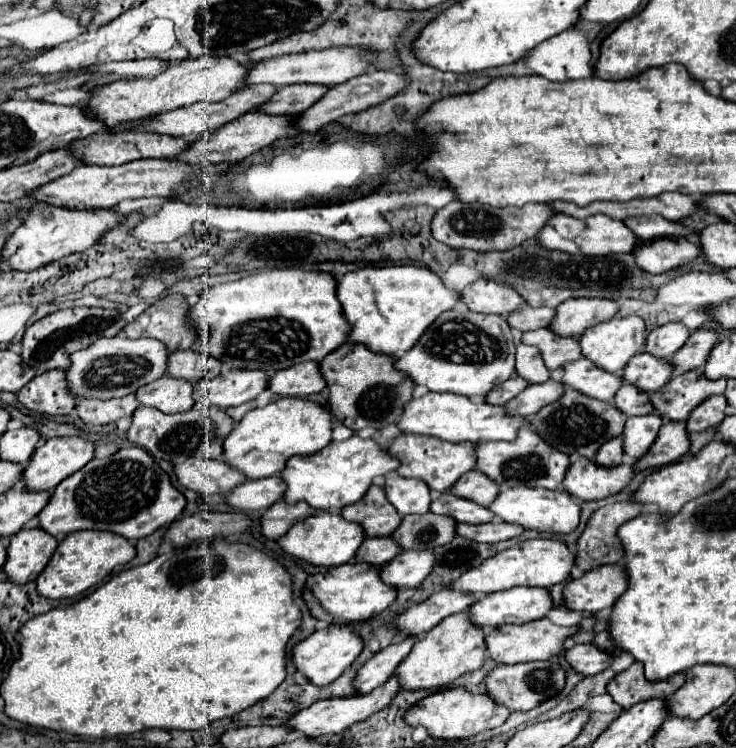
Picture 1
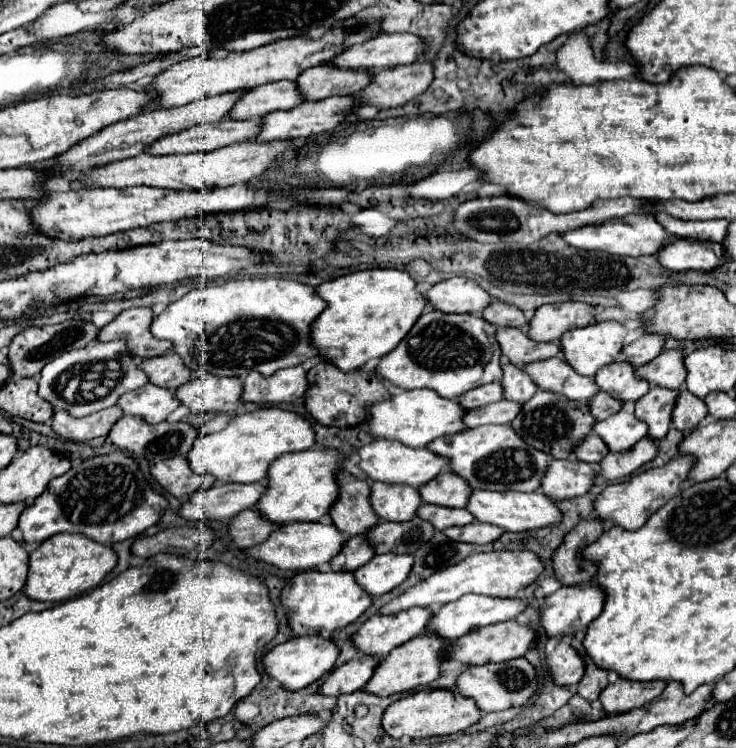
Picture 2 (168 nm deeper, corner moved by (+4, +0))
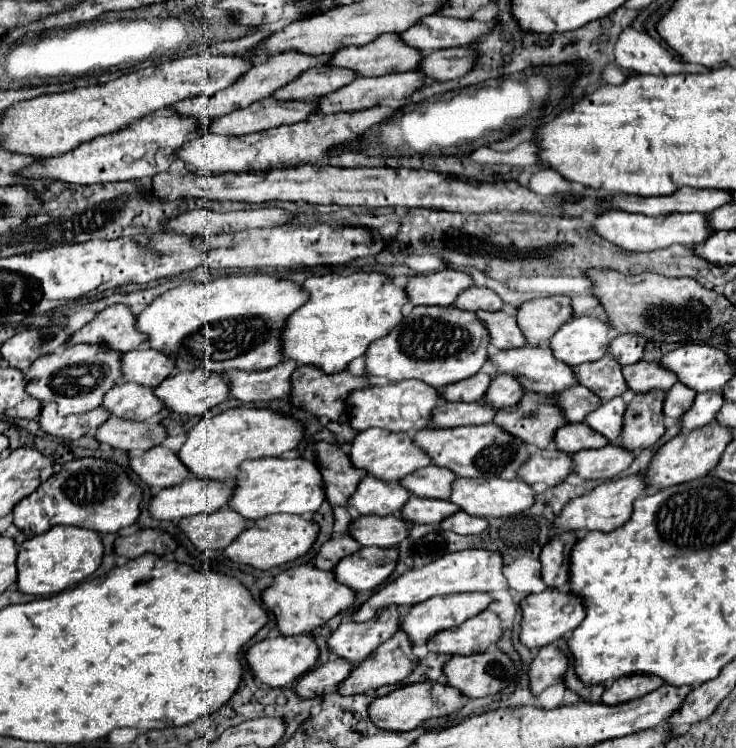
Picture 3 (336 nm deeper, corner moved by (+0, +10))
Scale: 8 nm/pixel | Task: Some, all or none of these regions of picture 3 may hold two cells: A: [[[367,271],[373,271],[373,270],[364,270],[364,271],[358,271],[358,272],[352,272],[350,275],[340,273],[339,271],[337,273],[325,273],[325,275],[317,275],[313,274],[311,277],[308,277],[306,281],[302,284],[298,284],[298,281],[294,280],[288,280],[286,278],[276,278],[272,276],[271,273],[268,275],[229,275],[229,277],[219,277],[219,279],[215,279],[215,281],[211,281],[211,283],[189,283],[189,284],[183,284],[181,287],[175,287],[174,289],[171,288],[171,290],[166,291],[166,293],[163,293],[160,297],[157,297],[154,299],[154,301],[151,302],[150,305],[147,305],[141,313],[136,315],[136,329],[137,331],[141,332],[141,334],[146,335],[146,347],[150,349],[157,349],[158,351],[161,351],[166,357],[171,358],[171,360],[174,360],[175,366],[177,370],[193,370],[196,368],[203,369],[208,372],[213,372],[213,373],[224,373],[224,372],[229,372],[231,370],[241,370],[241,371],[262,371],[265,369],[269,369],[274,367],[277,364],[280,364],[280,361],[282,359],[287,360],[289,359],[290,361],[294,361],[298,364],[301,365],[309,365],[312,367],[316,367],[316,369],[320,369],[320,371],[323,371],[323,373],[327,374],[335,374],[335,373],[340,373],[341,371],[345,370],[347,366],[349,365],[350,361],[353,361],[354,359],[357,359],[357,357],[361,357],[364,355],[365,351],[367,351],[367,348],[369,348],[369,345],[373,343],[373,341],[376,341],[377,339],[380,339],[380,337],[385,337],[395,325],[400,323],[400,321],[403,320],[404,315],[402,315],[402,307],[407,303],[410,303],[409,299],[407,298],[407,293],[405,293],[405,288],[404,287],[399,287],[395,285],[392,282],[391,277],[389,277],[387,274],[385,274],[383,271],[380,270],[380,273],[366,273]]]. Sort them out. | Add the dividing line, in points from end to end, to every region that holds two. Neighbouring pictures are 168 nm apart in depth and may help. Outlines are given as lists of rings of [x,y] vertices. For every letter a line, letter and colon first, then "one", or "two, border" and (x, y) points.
A: two, border (301, 284), (307, 300), (284, 322), (279, 335), (283, 358)

